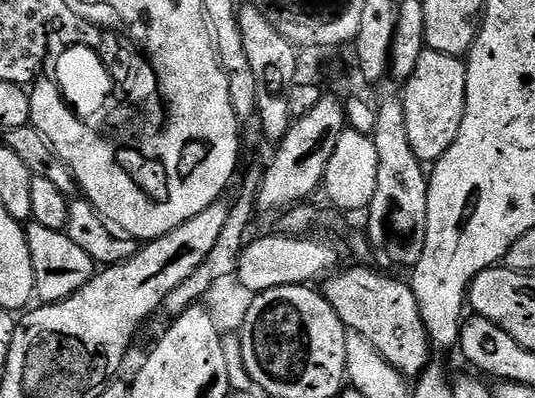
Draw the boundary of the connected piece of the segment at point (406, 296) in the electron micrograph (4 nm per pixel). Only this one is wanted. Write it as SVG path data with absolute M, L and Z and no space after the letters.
M376 268L373 269L345 269L342 273L337 271L326 276L323 281L325 283L323 295L335 311L335 315L339 315L339 319L348 332L363 335L363 339L367 339L367 343L371 343L371 347L375 347L375 351L383 355L387 363L391 363L391 367L395 367L407 379L416 379L431 364L431 358L429 358L431 346L427 331L423 327L423 319L419 315L419 303L415 303L413 286L406 282L404 285L403 282L393 278L396 276L382 275Z

